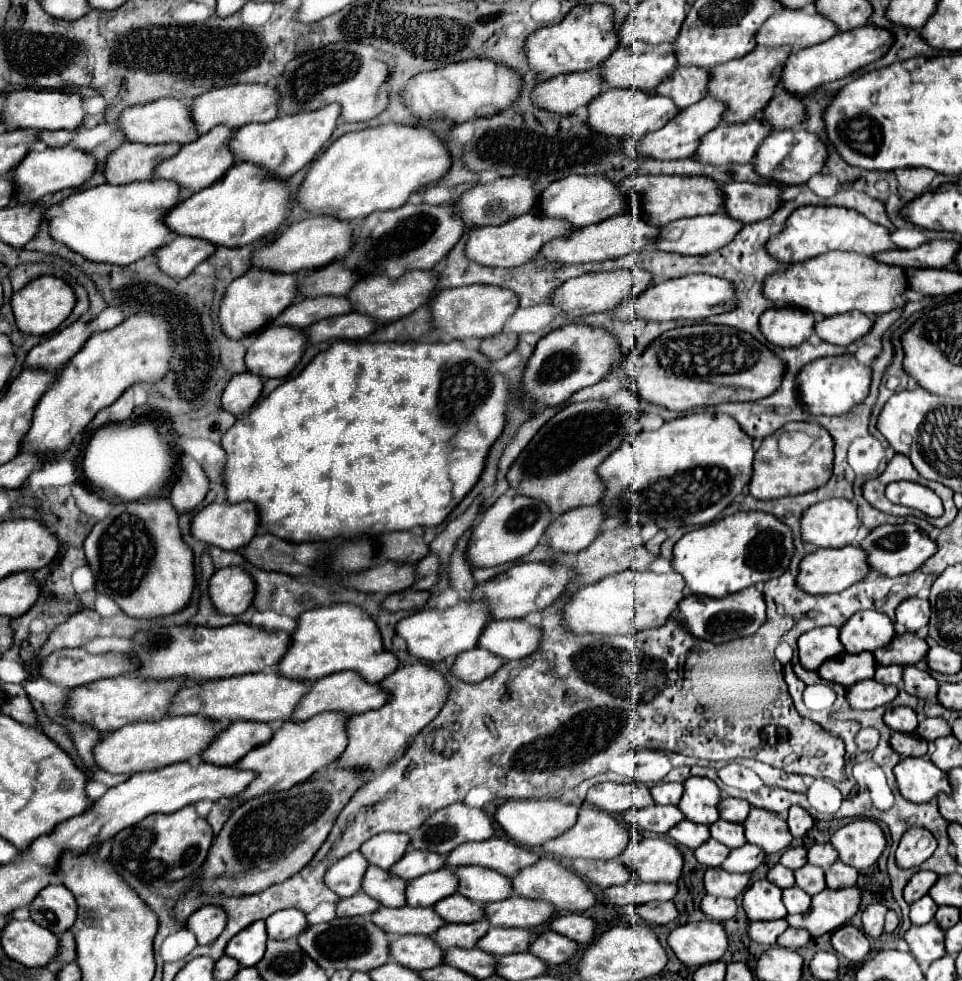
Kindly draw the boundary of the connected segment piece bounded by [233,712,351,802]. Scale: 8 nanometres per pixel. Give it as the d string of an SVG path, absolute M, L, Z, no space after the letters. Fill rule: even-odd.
M323 712L323 716L313 716L311 720L303 720L303 724L283 722L267 744L251 750L237 762L239 768L259 772L259 778L253 780L247 790L233 800L245 802L249 798L263 796L265 792L287 790L311 778L321 768L329 768L335 762L335 756L341 756L343 748L347 748L347 734L343 732L343 724L347 724L349 718L351 716L343 716L343 712L339 712L339 716L335 716L335 712Z

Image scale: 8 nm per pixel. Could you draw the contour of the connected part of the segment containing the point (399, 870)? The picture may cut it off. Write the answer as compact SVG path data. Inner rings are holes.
M411 850L399 862L395 862L391 866L391 872L403 880L413 880L413 878L419 878L423 874L441 870L443 866L445 866L445 856L439 856L437 852Z

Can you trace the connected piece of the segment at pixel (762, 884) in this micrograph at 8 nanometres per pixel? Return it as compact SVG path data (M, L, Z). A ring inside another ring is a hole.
M759 880L751 884L751 888L743 896L743 908L749 920L777 920L787 916L783 890L769 880Z

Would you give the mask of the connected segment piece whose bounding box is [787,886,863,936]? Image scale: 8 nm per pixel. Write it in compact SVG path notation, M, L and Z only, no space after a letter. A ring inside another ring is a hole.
M859 886L851 888L825 888L813 896L811 908L799 916L787 916L789 926L805 928L811 936L823 936L845 926L861 906L863 890Z

